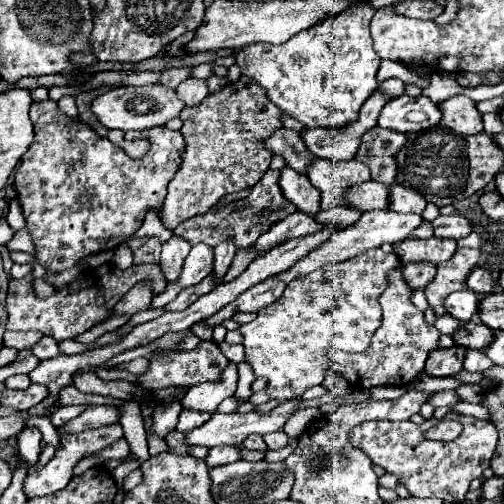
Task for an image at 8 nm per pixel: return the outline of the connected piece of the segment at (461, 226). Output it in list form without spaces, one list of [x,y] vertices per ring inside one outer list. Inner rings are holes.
[[[460,213],[454,215],[440,215],[434,219],[434,235],[440,239],[462,239],[472,231],[472,225]]]

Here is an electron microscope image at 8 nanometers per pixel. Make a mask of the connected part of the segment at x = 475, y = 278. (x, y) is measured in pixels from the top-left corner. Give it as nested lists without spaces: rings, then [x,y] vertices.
[[[474,269],[472,273],[470,273],[470,277],[468,277],[468,281],[466,281],[466,285],[468,285],[468,289],[472,289],[474,293],[478,293],[478,295],[488,295],[488,293],[494,293],[496,291],[496,281],[492,279],[492,275],[490,275],[490,271],[488,269]]]

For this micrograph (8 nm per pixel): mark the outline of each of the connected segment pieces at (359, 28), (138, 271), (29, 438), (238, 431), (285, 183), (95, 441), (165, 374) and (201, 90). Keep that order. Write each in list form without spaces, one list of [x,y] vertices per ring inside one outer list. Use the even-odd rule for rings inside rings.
[[[356,3],[346,9],[342,15],[334,15],[322,19],[306,31],[300,31],[292,39],[282,45],[262,43],[260,47],[244,47],[236,53],[236,65],[244,75],[252,77],[258,85],[262,85],[268,93],[268,99],[292,119],[298,119],[304,127],[324,127],[324,129],[342,129],[348,123],[358,119],[358,111],[364,101],[376,91],[376,71],[380,67],[380,57],[372,47],[370,37],[370,19],[374,17],[374,9],[368,3]]]
[[[106,263],[98,269],[86,271],[86,275],[74,279],[68,285],[58,287],[56,293],[48,299],[36,297],[32,273],[24,279],[12,279],[10,289],[8,289],[8,299],[6,299],[6,309],[10,313],[6,329],[10,329],[10,331],[36,329],[36,331],[42,331],[44,335],[54,337],[56,341],[78,337],[84,331],[98,325],[100,321],[104,321],[112,313],[114,305],[124,297],[124,293],[128,293],[136,283],[142,283],[142,281],[150,283],[154,295],[160,295],[166,289],[166,279],[160,271],[160,265],[156,265],[156,263],[130,265],[124,271],[118,269],[114,263]]]
[[[26,427],[18,435],[18,457],[20,463],[24,463],[28,469],[34,467],[40,459],[42,451],[42,433],[36,427]]]
[[[300,399],[286,401],[270,413],[212,413],[208,423],[186,433],[186,445],[240,445],[248,435],[280,431],[286,419],[298,409]]]
[[[284,167],[280,175],[280,187],[284,197],[290,199],[300,211],[308,215],[316,215],[320,211],[320,191],[310,183],[306,175]]]
[[[118,423],[114,425],[106,425],[106,427],[98,427],[98,429],[92,429],[92,431],[84,431],[84,433],[72,433],[72,435],[64,435],[60,439],[60,447],[56,449],[56,455],[52,457],[50,463],[46,463],[46,467],[42,467],[38,473],[34,475],[28,475],[28,479],[24,481],[24,495],[28,497],[44,497],[44,495],[52,495],[60,489],[66,487],[66,483],[74,477],[72,469],[74,465],[84,459],[86,455],[92,455],[96,451],[100,451],[102,447],[114,443],[122,439],[122,427]]]
[[[202,341],[192,351],[174,351],[170,355],[152,355],[150,367],[144,375],[138,377],[140,379],[138,383],[146,391],[154,393],[154,391],[168,387],[168,385],[184,387],[184,385],[196,385],[196,383],[202,383],[202,381],[216,381],[226,365],[228,365],[228,359],[222,355],[218,345],[212,343],[212,341]]]
[[[188,77],[176,87],[176,93],[186,103],[186,107],[192,107],[192,105],[198,105],[208,95],[208,85],[204,79]]]

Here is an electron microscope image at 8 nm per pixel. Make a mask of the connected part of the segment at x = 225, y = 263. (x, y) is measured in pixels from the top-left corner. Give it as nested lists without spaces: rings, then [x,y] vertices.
[[[226,240],[214,248],[213,275],[217,283],[221,283],[236,254],[236,247],[230,240]]]

